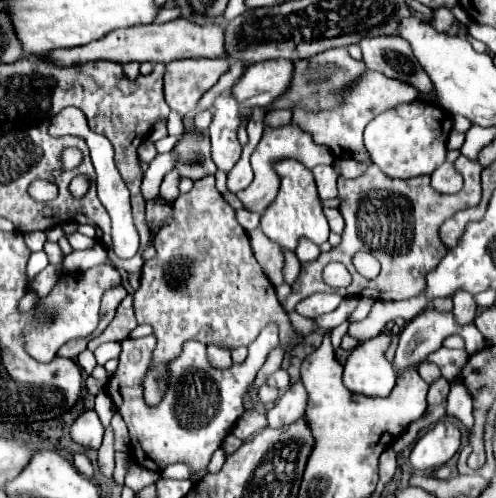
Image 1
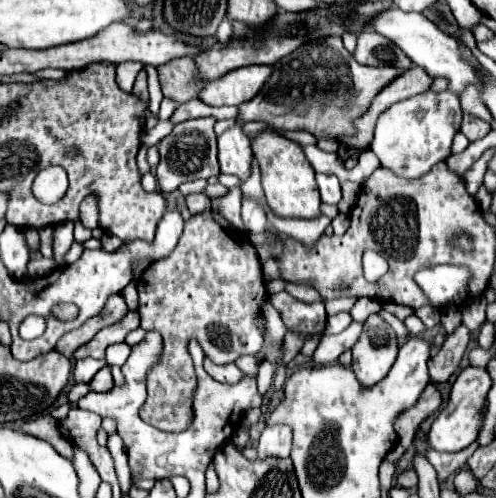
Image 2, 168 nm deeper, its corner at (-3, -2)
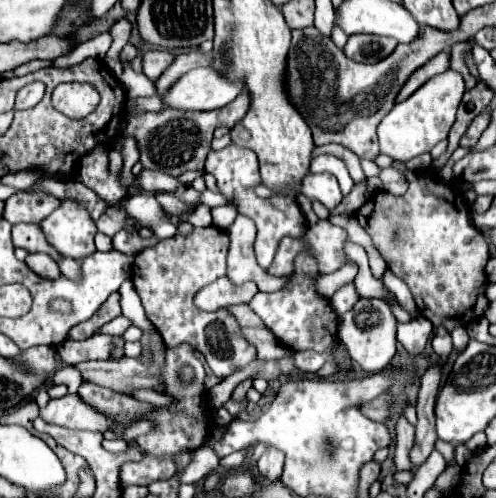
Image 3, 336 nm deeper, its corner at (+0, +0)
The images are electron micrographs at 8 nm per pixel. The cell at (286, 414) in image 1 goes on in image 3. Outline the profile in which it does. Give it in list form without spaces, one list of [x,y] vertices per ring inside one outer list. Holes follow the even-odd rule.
[[[266,445],[264,455],[258,459],[258,473],[264,479],[274,481],[282,475],[282,467],[284,467],[284,453],[274,445]]]

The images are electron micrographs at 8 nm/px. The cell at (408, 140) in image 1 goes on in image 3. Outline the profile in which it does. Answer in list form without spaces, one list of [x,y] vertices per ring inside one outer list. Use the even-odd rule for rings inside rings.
[[[448,69],[446,73],[440,73],[438,77],[426,81],[406,101],[396,103],[378,125],[380,153],[396,161],[410,161],[422,153],[428,153],[438,141],[448,139],[448,133],[456,121],[456,111],[462,101],[462,95],[464,95],[464,81],[456,71]]]

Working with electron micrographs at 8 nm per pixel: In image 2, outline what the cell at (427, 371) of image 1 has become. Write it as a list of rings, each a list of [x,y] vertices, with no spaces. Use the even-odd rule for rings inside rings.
[[[459,325],[451,335],[447,335],[441,351],[429,361],[429,375],[431,379],[435,379],[433,383],[445,383],[453,375],[453,371],[461,363],[467,343],[469,343],[469,329],[465,325]]]

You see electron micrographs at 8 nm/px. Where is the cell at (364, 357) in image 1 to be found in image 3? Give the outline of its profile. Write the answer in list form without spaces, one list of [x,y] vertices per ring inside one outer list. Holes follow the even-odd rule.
[[[358,299],[354,309],[340,317],[338,339],[346,345],[350,359],[366,373],[384,369],[396,353],[396,319],[382,299]]]

